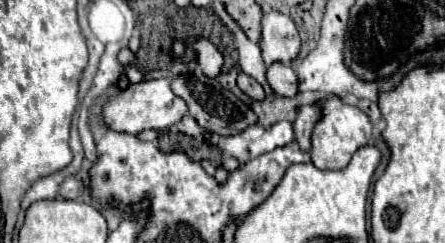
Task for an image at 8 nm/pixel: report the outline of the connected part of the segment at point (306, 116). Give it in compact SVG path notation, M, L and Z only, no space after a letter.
M305 105L299 109L297 119L293 123L293 131L295 131L295 141L301 151L309 151L311 131L313 131L313 125L319 121L319 117L321 117L319 105Z

